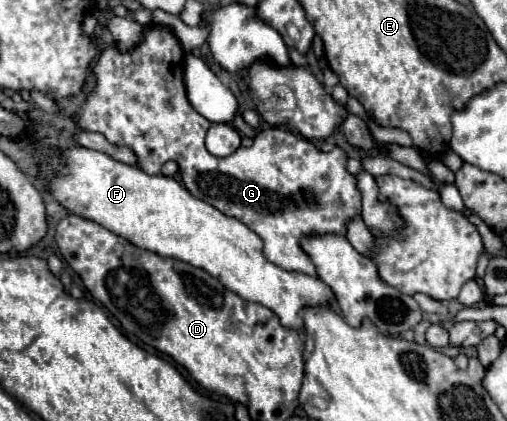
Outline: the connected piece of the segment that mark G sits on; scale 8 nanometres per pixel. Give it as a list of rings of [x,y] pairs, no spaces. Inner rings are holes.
[[[149,23],[145,27],[145,39],[131,51],[123,53],[115,45],[105,45],[93,67],[97,87],[83,103],[81,115],[75,123],[85,131],[103,133],[115,145],[129,145],[137,153],[139,167],[151,175],[159,175],[165,161],[177,161],[187,191],[255,231],[263,239],[263,253],[271,263],[285,271],[315,277],[317,269],[313,267],[309,255],[305,255],[301,241],[331,233],[345,237],[349,223],[361,215],[361,191],[357,187],[357,179],[347,171],[347,153],[341,147],[335,147],[331,153],[323,153],[301,135],[279,127],[267,127],[255,135],[251,147],[239,147],[229,157],[213,157],[205,149],[205,133],[211,123],[187,101],[183,69],[185,53],[179,39],[169,27],[161,27],[157,23]]]

